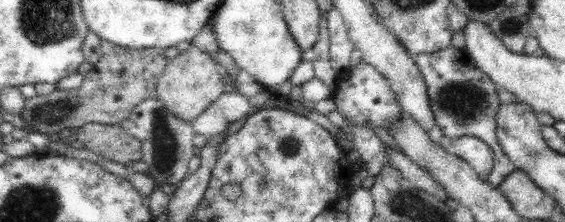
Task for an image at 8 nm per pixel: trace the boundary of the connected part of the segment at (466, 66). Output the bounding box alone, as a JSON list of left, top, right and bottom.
[415,44,517,187]

